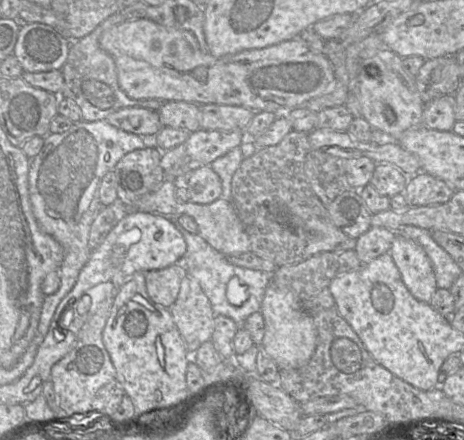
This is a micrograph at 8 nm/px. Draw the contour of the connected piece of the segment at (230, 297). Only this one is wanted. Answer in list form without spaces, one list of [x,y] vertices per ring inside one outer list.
[[[169,218],[186,242],[186,252],[182,258],[188,276],[196,279],[210,301],[215,315],[234,320],[239,326],[253,313],[260,312],[266,288],[271,283],[271,274],[239,267],[231,264],[226,256],[210,246],[200,235],[186,231],[177,219]]]

